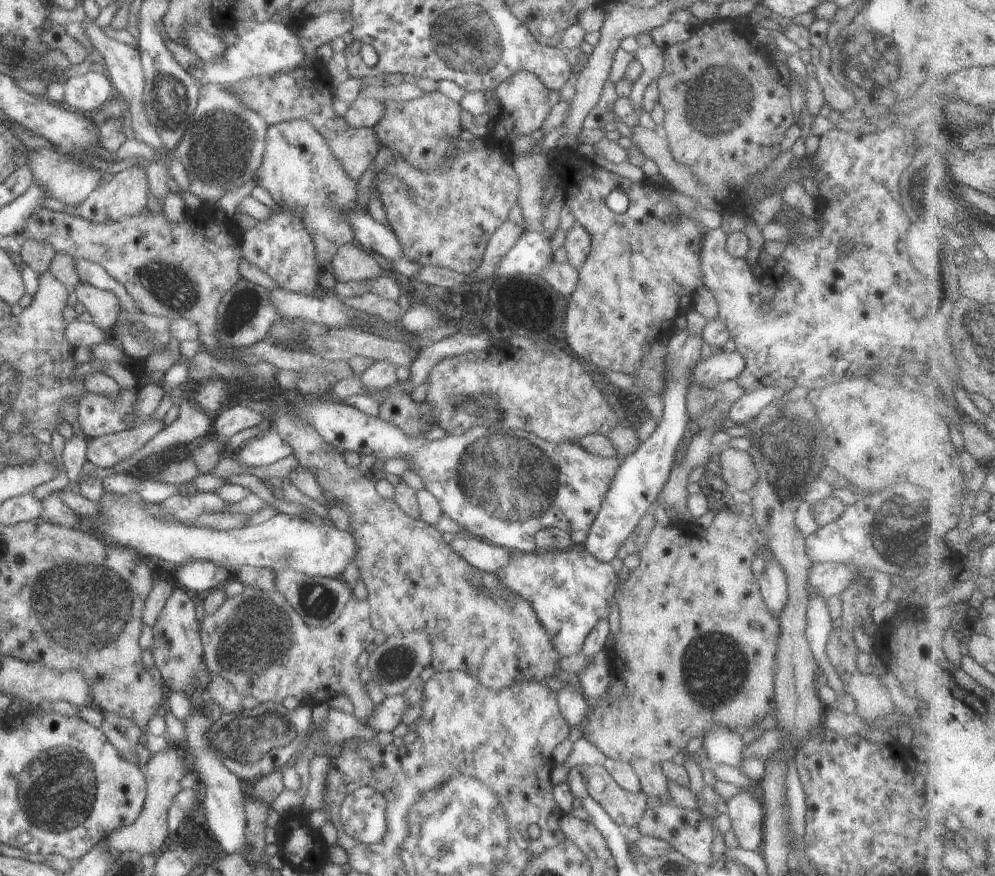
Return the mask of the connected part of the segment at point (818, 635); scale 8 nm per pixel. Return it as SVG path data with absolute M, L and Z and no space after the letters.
M818 597L808 598L805 628L807 647L816 669L822 672L826 679L827 688L833 691L836 702L846 691L843 690L840 678L825 654L825 645L831 632L832 622L823 600Z

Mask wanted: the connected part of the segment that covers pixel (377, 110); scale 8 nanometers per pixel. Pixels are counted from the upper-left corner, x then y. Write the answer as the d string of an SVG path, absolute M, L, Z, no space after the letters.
M355 96L350 100L349 109L345 112L344 122L349 127L366 127L371 129L386 112L386 104L381 100Z

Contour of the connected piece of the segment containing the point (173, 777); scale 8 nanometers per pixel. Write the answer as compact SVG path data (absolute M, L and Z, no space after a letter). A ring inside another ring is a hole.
M171 748L151 756L149 761L143 765L146 796L142 810L130 826L119 828L108 834L108 841L106 842L108 849L106 852L110 853L113 860L124 853L136 853L139 857L143 854L157 856L169 833L166 826L166 811L172 802L172 797L181 790L178 781L190 769L191 758L187 756L187 752L175 751Z

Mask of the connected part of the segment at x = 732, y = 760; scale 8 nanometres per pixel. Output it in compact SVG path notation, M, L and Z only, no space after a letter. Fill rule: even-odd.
M714 727L704 735L702 744L705 746L706 757L711 764L724 764L736 769L741 767L746 745L735 731L726 727Z

